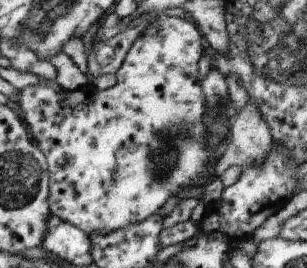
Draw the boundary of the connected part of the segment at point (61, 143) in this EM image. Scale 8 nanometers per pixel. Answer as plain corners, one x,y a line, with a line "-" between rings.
159,16
159,19
149,23
141,35
133,41
133,44
127,49
127,54
121,63
121,66
115,71
113,77
115,77
115,86
109,87
109,89
99,90
93,93
92,97
86,98
85,94
80,90
69,91
65,90
54,81
48,81
43,79
39,85
29,85
29,87
23,87
19,90
18,104
19,111
21,111
21,117
25,120
27,129
30,128
31,137
35,139
35,145
41,151
45,159
47,172
49,173
48,183
48,205
49,212
55,215
59,220
65,221
73,225
79,231
83,231
85,235
93,235
93,233
111,233
111,231
117,231
117,229
123,229
131,225
131,223
141,223
143,219
154,215
163,203
177,195
178,191
185,189
185,187
199,187
203,177
209,180
214,176
213,169
215,169
215,163
221,159
223,151
225,151
225,144
228,139
223,139
213,151
209,149
205,150
203,147
203,137
201,137
201,131
197,131
197,141
193,141
193,137
188,133
188,127
193,123
200,122
201,117
209,111
205,99
201,92
201,83
197,79
197,63
203,54
204,42
200,32
196,29
196,25
189,19
180,19
179,17
166,17

